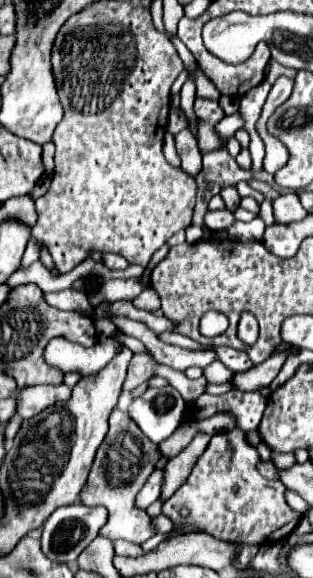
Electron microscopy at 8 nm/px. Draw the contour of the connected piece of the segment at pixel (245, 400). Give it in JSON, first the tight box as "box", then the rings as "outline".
{"box":[195,392,267,432],"outline":[[[229,392],[221,396],[203,394],[197,398],[195,418],[203,420],[215,412],[231,412],[237,418],[237,426],[245,432],[257,430],[266,408],[267,399],[259,392]]]}

